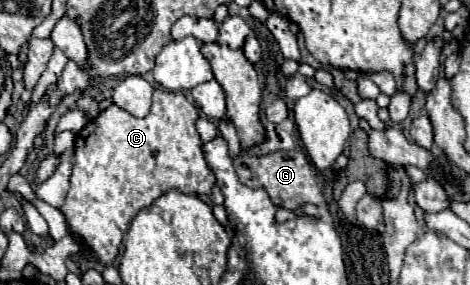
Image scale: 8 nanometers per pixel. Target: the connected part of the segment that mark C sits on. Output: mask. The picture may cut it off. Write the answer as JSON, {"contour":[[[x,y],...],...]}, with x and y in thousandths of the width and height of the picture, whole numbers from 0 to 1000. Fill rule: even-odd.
{"contour":[[[334,309],[326,323],[326,372],[317,407],[287,414],[270,386],[257,386],[253,372],[240,365],[228,386],[219,386],[206,414],[198,414],[164,470],[147,674],[126,737],[138,758],[155,835],[164,849],[172,835],[177,842],[172,856],[194,870],[223,933],[232,933],[249,905],[262,821],[270,814],[283,758],[300,730],[317,723],[330,695],[351,681],[360,660],[381,660],[394,681],[419,681],[419,688],[449,681],[462,632],[432,554],[432,498],[415,442],[419,414],[423,386],[394,344],[389,323],[351,323]]]}

